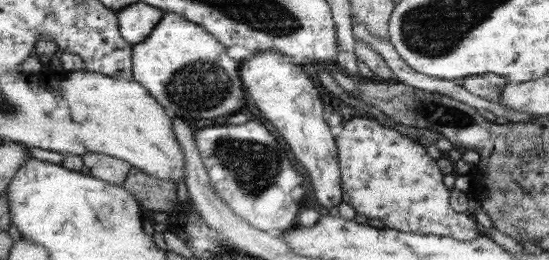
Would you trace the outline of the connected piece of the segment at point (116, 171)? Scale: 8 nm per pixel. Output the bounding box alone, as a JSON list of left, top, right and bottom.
[80,153,132,185]

